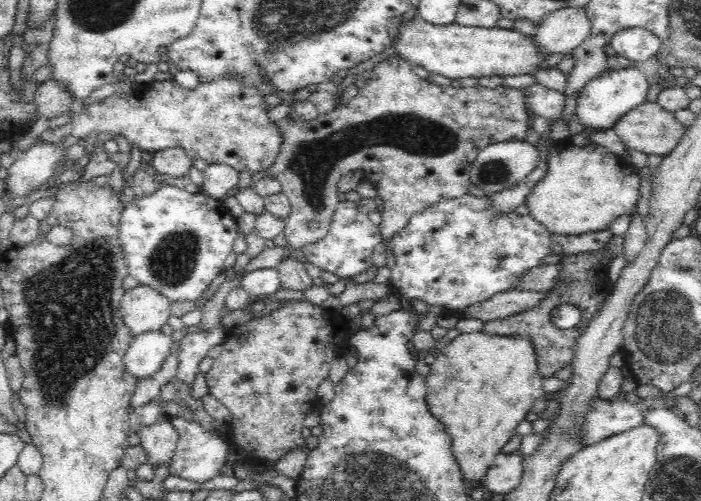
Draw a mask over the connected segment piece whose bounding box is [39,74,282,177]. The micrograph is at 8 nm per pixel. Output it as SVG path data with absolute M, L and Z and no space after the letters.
M220 76L210 84L200 83L196 88L190 90L181 87L175 79L167 81L141 82L136 90L131 93L113 93L105 96L96 102L85 105L81 112L73 120L60 128L47 129L41 136L39 142L49 142L50 144L60 144L60 141L67 137L73 140L87 139L91 134L108 134L112 139L124 138L130 145L140 149L155 153L166 148L178 146L182 148L192 159L204 159L210 164L228 164L236 171L247 168L252 171L253 177L265 175L278 156L280 140L276 124L272 123L265 111L265 104L261 101L261 96L255 88L241 86L235 76Z

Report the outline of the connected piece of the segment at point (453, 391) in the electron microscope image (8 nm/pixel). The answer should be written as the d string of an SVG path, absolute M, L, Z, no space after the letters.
M482 329L471 333L460 332L436 355L429 375L424 379L427 404L432 414L444 422L446 431L452 435L452 452L462 469L464 480L482 480L502 446L516 434L516 427L530 412L534 402L549 397L543 389L544 377L539 373L534 345L526 333L508 336L488 334Z

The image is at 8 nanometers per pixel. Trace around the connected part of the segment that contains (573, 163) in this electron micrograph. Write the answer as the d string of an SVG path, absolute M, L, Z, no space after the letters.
M570 141L552 142L548 146L545 160L546 174L531 189L525 201L530 218L540 223L548 232L568 236L598 232L608 229L610 222L617 216L630 216L637 210L641 195L639 170L605 147L592 142L584 147L575 146Z

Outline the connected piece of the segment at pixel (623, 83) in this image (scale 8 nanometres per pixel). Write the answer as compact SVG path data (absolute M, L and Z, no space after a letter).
M614 65L599 72L592 80L589 80L580 90L577 101L577 112L580 123L591 130L604 130L612 128L616 120L620 120L627 112L647 101L648 90L651 87L651 76L640 70L636 65L618 67Z

